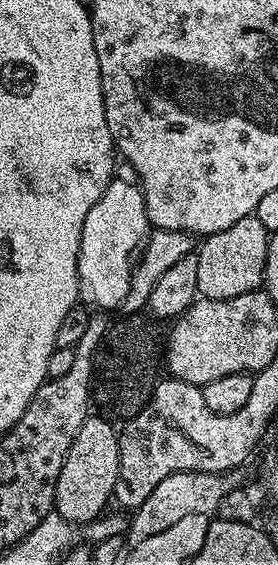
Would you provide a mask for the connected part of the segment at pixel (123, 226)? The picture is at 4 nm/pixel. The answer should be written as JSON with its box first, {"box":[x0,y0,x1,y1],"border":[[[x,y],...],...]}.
{"box":[76,179,152,309],"border":[[[111,179],[100,201],[96,201],[96,205],[88,209],[88,217],[84,217],[76,283],[81,294],[83,291],[102,309],[114,309],[117,303],[125,300],[130,289],[132,261],[139,258],[152,231],[150,218],[146,216],[144,193],[141,186],[130,179]]]}

